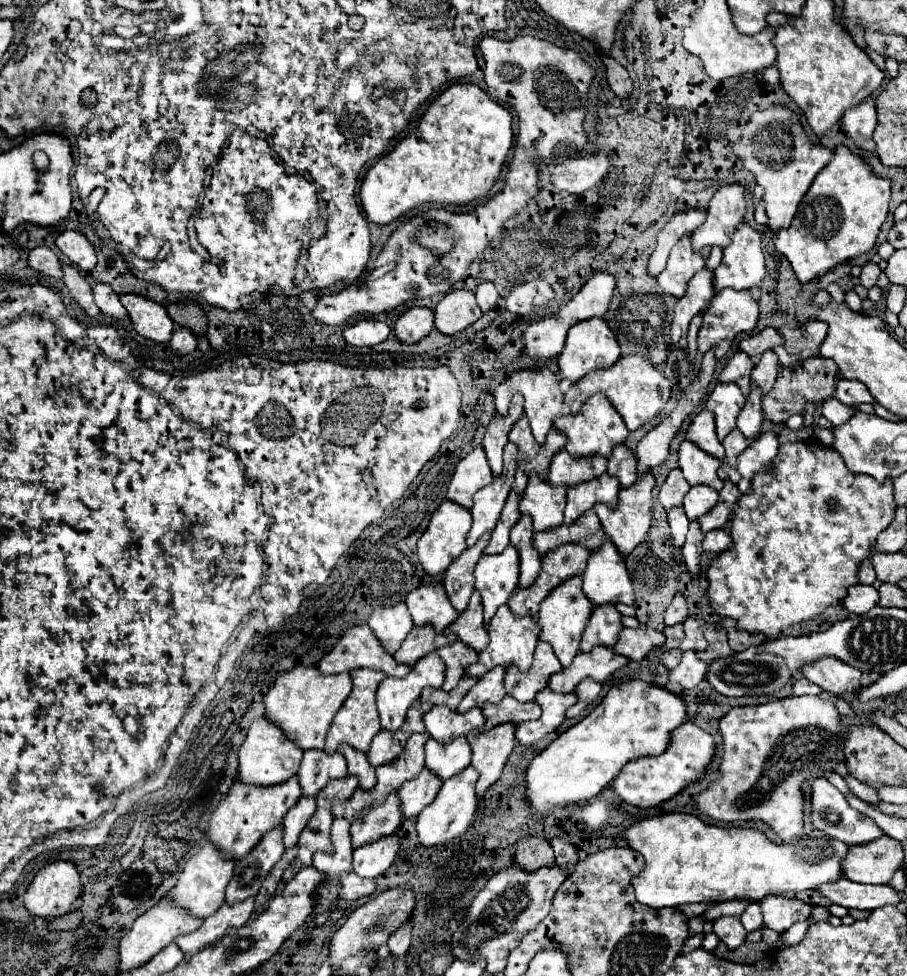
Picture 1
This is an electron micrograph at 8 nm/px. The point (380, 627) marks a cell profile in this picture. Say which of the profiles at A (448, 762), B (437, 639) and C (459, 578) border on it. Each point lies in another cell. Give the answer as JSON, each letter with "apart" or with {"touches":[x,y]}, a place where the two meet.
{"A":"apart","B":{"touches":[402,641]},"C":"apart"}

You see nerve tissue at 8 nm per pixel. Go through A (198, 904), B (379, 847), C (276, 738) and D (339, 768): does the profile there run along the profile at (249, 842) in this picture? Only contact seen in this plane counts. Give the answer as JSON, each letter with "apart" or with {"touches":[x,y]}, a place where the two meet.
{"A":{"touches":[219,850]},"B":"apart","C":{"touches":[262,785]},"D":{"touches":[299,785]}}

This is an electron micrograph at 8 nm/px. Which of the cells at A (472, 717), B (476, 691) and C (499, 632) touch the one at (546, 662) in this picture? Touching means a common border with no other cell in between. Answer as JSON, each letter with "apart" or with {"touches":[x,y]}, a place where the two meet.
{"A":"apart","B":{"touches":[503,681]},"C":{"touches":[531,662]}}

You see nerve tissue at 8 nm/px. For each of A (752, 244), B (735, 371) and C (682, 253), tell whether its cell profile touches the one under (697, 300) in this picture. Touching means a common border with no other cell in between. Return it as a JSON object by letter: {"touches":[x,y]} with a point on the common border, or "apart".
{"A":{"touches":[713,282]},"B":"apart","C":{"touches":[689,280]}}

